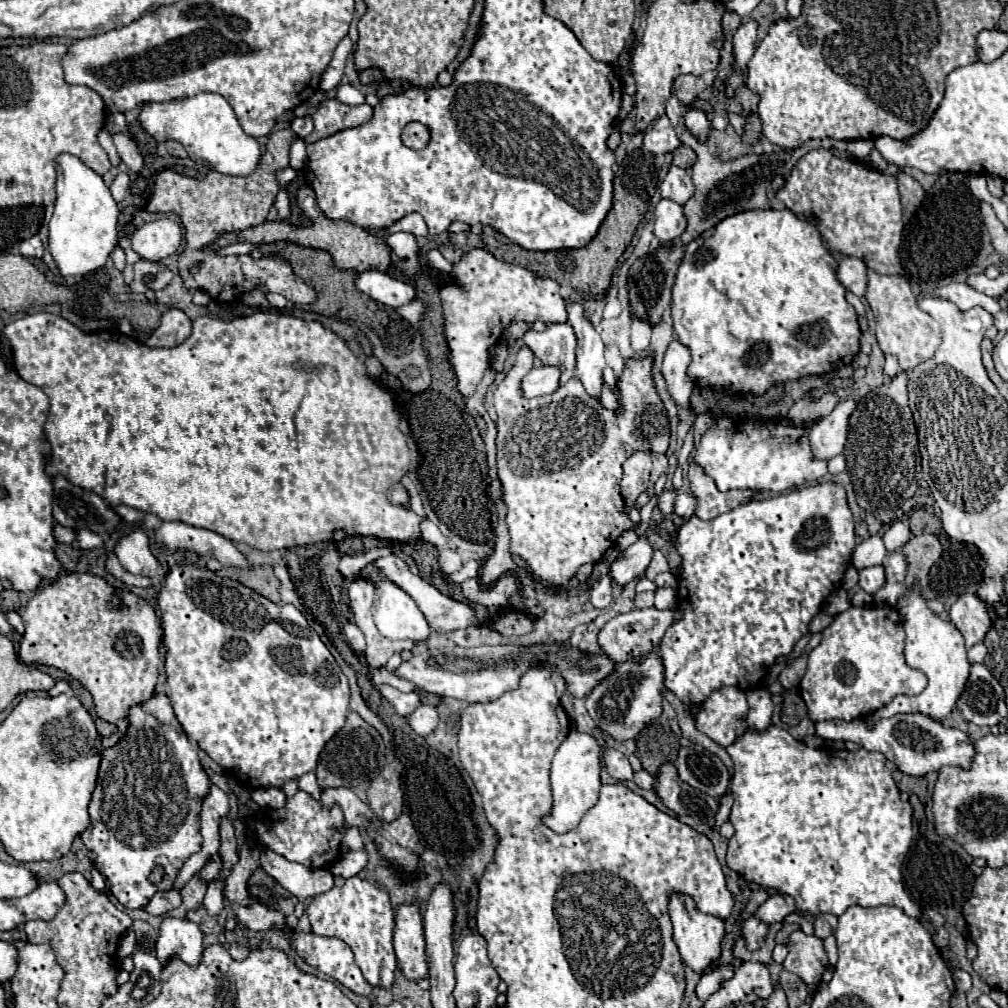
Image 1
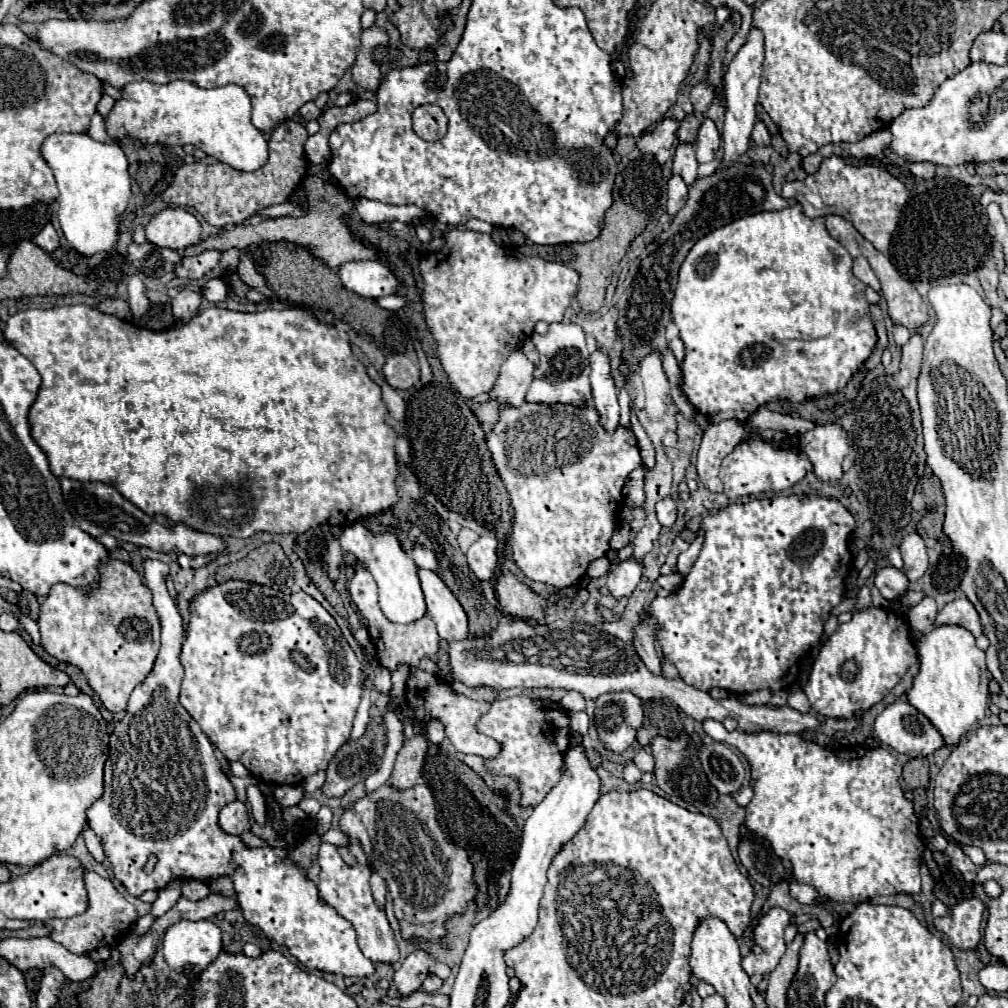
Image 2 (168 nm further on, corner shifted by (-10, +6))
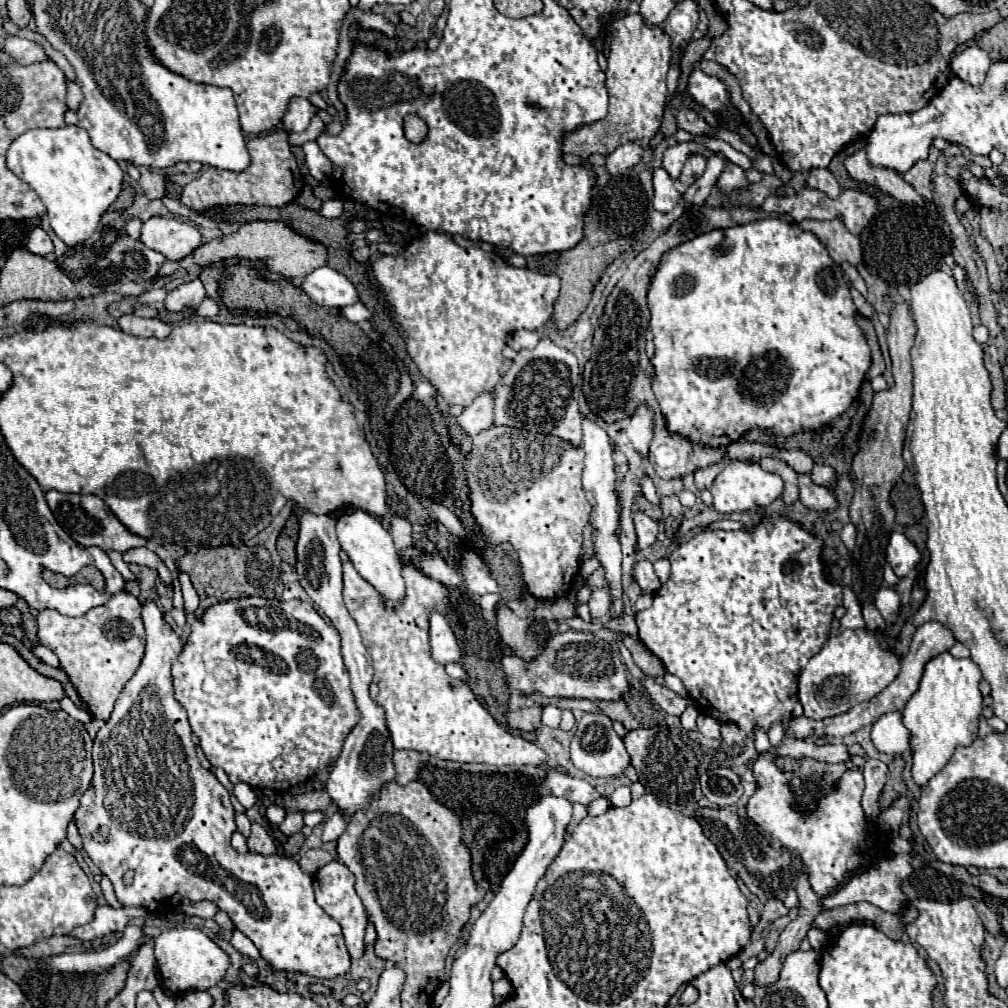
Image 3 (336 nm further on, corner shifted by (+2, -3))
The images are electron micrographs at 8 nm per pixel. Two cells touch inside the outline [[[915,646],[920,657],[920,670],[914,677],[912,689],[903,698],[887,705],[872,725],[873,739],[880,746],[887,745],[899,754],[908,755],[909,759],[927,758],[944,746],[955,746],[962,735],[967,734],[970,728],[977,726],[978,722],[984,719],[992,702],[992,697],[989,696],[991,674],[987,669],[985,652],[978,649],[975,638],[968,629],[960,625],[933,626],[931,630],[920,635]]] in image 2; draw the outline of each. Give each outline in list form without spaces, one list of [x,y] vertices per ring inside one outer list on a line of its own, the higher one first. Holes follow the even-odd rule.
[[[960,625],[933,626],[920,635],[915,646],[920,657],[920,670],[904,698],[940,731],[945,746],[953,747],[962,735],[984,719],[991,705],[991,674],[987,669],[985,652],[978,649],[972,633]]]
[[[903,697],[894,701],[891,705],[887,705],[884,711],[879,713],[872,725],[873,739],[880,746],[888,746],[897,753],[908,755],[909,759],[915,757],[927,758],[931,753],[939,751],[945,746],[944,738],[941,737],[940,731],[932,725],[928,717],[917,711],[913,705]]]

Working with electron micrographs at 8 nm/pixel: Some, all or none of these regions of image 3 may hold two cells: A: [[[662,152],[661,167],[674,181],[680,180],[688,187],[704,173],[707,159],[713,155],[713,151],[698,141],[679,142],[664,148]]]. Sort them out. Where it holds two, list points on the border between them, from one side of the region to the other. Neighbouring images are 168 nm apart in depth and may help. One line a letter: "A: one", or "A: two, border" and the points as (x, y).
A: two, border (707, 158), (693, 153), (683, 164), (677, 179)

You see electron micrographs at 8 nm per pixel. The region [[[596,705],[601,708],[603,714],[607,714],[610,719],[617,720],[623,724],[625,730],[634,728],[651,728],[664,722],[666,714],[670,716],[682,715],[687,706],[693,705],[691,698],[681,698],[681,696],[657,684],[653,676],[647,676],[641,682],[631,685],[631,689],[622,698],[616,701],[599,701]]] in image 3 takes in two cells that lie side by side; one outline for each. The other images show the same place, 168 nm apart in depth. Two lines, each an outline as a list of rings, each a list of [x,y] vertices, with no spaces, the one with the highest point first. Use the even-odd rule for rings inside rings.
[[[646,675],[646,678],[641,680],[640,683],[641,686],[644,687],[644,691],[650,695],[652,701],[670,716],[680,717],[687,706],[693,705],[693,700],[691,700],[691,698],[681,698],[681,696],[672,692],[672,690],[668,690],[666,687],[657,684],[653,676]]]
[[[640,682],[633,683],[631,689],[616,701],[599,701],[596,705],[610,719],[623,724],[625,730],[651,728],[664,722],[666,713],[652,701]]]

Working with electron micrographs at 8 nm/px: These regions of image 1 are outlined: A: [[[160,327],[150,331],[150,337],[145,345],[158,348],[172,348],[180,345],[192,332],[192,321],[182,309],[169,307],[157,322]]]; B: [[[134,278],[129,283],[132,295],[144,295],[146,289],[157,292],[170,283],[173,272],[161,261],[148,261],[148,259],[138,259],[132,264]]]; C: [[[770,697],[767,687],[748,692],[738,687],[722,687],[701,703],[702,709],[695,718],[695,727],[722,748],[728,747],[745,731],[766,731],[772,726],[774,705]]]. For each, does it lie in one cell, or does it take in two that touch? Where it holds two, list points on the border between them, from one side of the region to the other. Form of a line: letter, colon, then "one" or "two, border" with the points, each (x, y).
A: one
B: one
C: two, border (745, 692), (747, 707), (742, 716), (743, 728), (745, 730)

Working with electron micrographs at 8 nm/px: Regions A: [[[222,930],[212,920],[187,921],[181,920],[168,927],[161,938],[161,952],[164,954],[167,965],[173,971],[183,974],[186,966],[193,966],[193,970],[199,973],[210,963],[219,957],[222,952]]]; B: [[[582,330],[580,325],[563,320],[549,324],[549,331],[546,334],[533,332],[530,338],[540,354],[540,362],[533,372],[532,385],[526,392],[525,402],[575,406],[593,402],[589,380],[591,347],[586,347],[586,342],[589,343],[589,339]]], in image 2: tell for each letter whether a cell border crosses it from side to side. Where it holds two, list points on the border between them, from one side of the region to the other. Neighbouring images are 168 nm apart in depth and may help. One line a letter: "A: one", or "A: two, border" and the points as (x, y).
A: one
B: one

